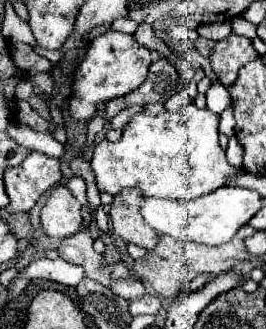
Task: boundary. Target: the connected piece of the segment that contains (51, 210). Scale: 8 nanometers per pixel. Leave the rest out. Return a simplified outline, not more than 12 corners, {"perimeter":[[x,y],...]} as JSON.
{"perimeter":[[54,189],[42,211],[42,231],[64,239],[82,227],[78,199]]}

